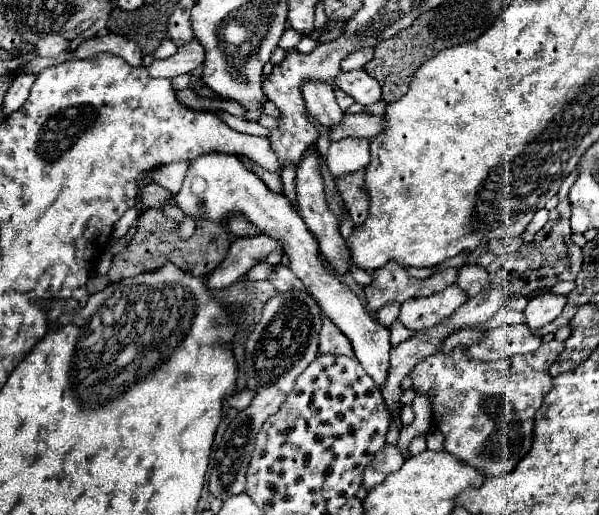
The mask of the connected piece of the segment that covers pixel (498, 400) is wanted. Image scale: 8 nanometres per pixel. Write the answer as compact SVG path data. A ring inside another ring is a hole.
M551 340L529 354L481 362L469 358L463 346L457 346L447 354L437 352L419 362L409 376L415 392L429 394L433 402L435 426L445 436L443 450L477 468L485 478L513 470L531 448L533 416L543 402L543 394L553 386L549 366L561 350L565 350L565 344Z

